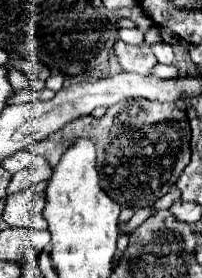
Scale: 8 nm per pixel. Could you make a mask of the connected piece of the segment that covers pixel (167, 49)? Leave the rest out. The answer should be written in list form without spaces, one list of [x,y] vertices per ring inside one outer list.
[[[156,44],[152,46],[152,52],[160,64],[174,64],[174,52],[170,44]]]

